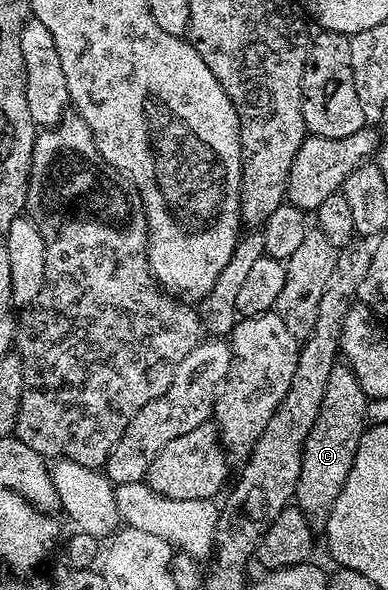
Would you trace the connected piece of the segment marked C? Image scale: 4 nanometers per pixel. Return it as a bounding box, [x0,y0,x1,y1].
[294,362,368,530]

